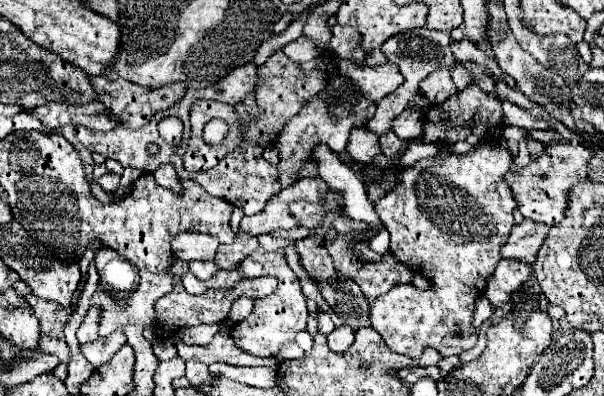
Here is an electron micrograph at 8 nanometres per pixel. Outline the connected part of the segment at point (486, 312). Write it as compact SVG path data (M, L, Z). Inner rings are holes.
M481 295L475 305L477 307L475 307L475 315L473 315L473 327L479 327L483 321L487 321L493 315L495 307L491 305L491 301L485 295Z

